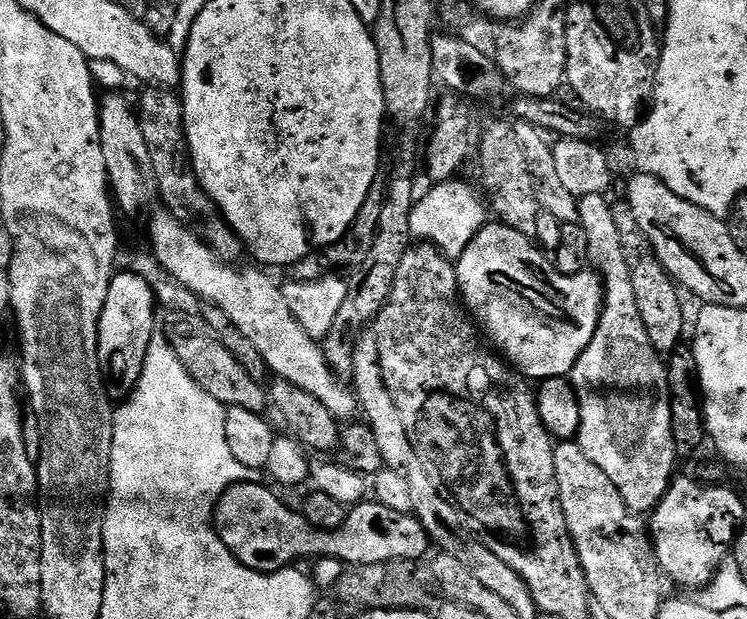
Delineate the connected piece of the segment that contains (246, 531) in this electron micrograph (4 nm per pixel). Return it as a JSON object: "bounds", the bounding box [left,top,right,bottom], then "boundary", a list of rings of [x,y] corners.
{"bounds":[214,482,430,572],"boundary":[[[245,482],[242,484],[231,484],[220,496],[216,503],[214,513],[214,527],[216,533],[222,538],[226,550],[234,554],[242,566],[246,566],[255,572],[277,572],[283,568],[291,568],[297,562],[304,560],[307,556],[319,558],[322,556],[333,556],[343,560],[345,565],[355,566],[358,564],[377,564],[378,562],[390,562],[391,560],[414,560],[423,561],[423,556],[429,555],[430,541],[426,530],[416,519],[412,512],[399,512],[390,510],[390,506],[382,506],[375,502],[361,502],[349,511],[346,522],[338,526],[333,532],[323,532],[304,517],[303,511],[291,508],[283,504],[268,488],[263,488],[260,482]]]}

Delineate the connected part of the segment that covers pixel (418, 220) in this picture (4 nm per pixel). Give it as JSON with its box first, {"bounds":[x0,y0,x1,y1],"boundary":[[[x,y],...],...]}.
{"bounds":[410,180,487,260],"boundary":[[[463,180],[435,183],[413,204],[410,228],[413,239],[434,244],[449,259],[456,260],[474,240],[475,235],[487,225],[486,208],[477,192]]]}

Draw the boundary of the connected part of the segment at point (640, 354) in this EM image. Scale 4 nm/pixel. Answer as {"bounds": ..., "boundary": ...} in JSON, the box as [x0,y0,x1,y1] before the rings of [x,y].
{"bounds":[570,194,677,514],"boundary":[[[586,194],[579,197],[579,223],[586,230],[586,242],[590,242],[589,261],[598,269],[604,281],[604,308],[600,312],[600,321],[594,332],[593,340],[570,373],[572,388],[577,394],[581,406],[581,426],[578,435],[580,448],[614,482],[618,494],[626,502],[631,512],[648,514],[655,509],[661,498],[668,493],[668,486],[677,471],[676,443],[672,437],[672,411],[668,392],[668,370],[661,353],[654,350],[642,326],[642,314],[638,314],[638,301],[634,298],[632,285],[632,264],[624,253],[624,236],[620,233],[620,224],[616,221],[616,212],[605,194]]]}

